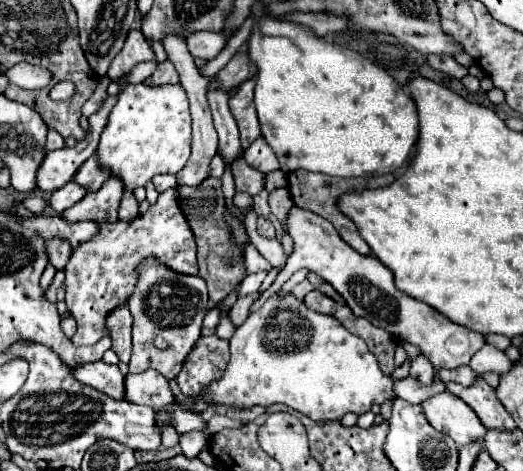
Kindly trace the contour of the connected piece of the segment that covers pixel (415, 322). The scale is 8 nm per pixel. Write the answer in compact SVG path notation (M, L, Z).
M293 206L287 214L285 228L293 240L293 252L291 252L293 262L285 264L285 268L279 272L279 278L251 306L250 313L257 311L259 306L262 306L274 292L283 286L283 282L289 280L289 276L293 276L301 268L307 268L311 272L317 272L325 282L329 282L345 298L347 306L353 310L355 316L369 318L369 322L375 324L377 328L383 328L391 332L393 336L397 336L399 340L417 346L421 354L431 360L431 364L435 366L435 372L439 368L457 368L457 366L469 364L471 356L479 348L483 348L485 344L483 334L473 332L465 326L459 326L451 322L449 318L445 318L443 314L439 314L429 304L415 300L407 296L405 292L399 292L393 282L393 272L387 266L379 264L379 260L373 254L363 256L355 252L347 242L339 238L333 224L321 218L319 214Z

